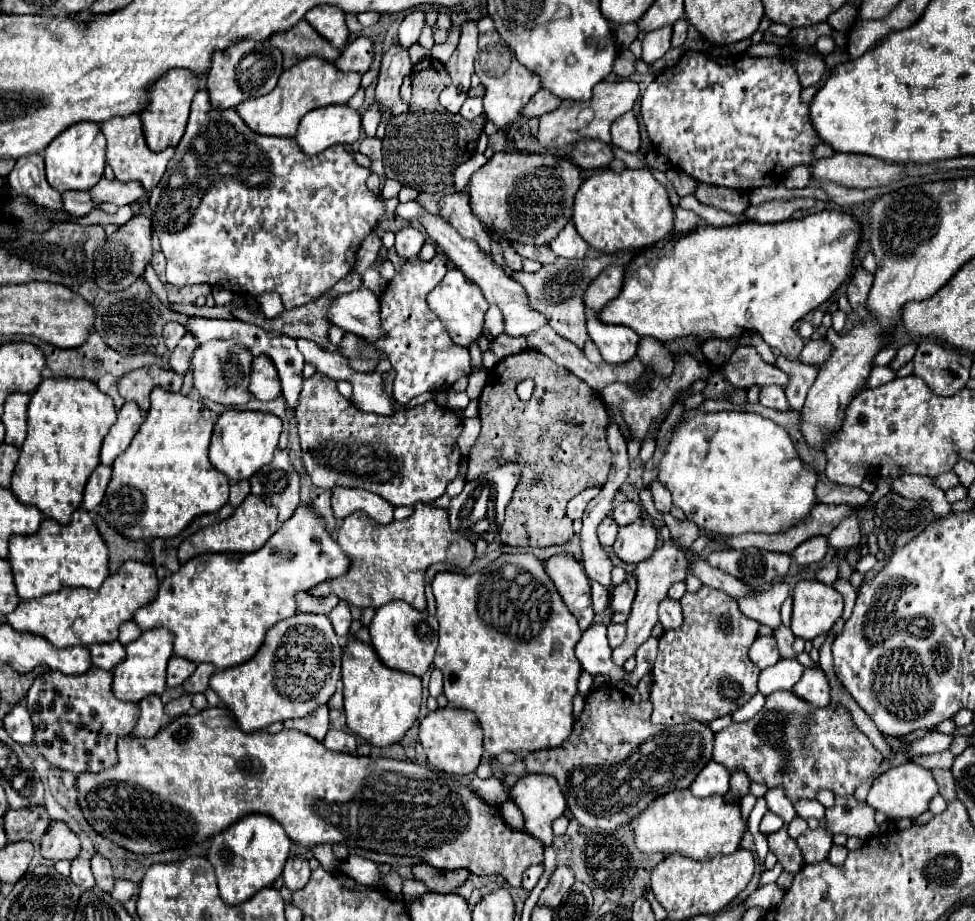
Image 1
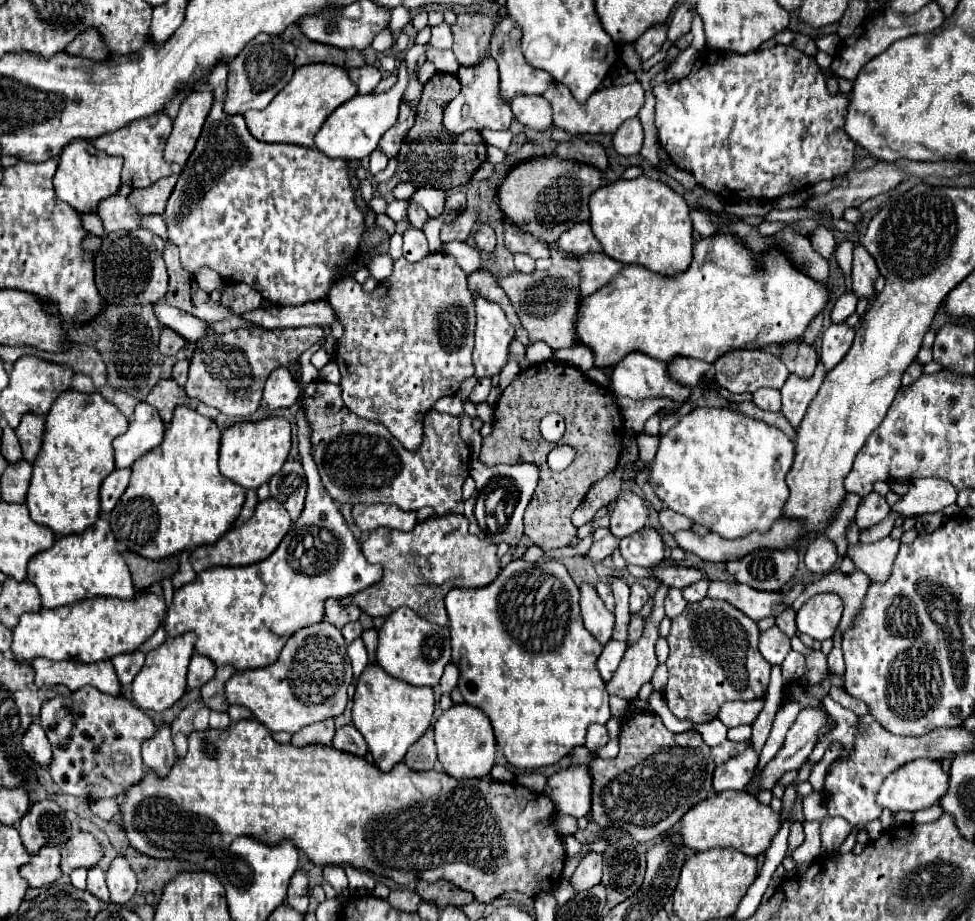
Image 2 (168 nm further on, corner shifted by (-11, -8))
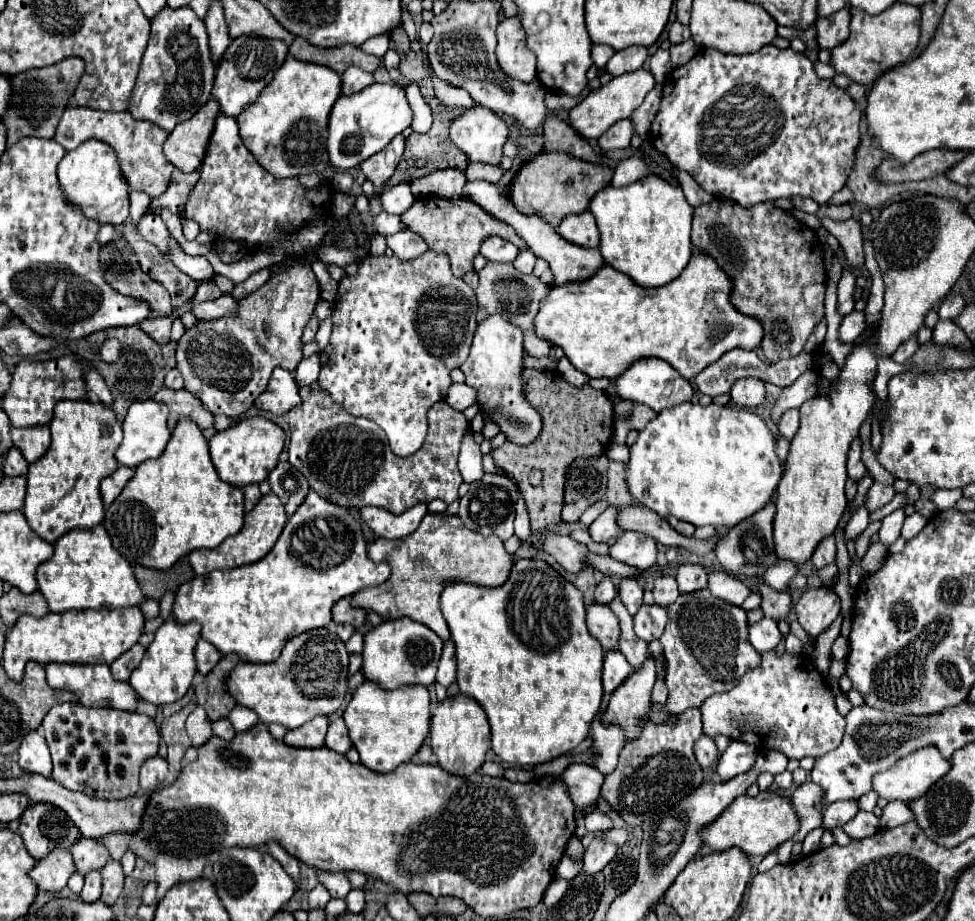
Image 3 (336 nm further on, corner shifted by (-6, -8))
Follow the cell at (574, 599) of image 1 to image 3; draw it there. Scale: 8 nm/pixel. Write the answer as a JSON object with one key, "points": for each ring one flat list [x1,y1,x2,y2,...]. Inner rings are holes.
{"points":[[592,604,586,608,586,624,588,632,602,644,604,650,618,648,618,618,606,604]]}

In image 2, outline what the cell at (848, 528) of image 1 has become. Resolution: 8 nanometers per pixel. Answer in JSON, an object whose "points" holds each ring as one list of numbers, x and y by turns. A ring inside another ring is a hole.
{"points":[[871,492,869,496,865,496,859,508,857,508,857,516,855,516,855,524,859,528,859,532,869,530,873,526,877,526,879,522,883,522,889,516,889,504,886,499,875,492]]}

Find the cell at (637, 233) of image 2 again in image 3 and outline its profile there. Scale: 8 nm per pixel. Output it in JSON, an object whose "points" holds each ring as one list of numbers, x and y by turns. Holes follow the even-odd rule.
{"points":[[644,176,634,184,622,188,606,186,602,192,598,192,592,198,590,212,594,214,600,230,600,252,604,262,628,274,636,284,644,288,656,288,672,282,674,278,680,276,680,272,684,270,684,266,692,256,690,226,692,226,694,208,686,202,680,186,674,186,658,176]]}

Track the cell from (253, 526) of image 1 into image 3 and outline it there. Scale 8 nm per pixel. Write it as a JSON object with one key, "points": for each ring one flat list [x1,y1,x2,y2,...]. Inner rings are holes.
{"points":[[266,494,260,498,260,502,256,504,256,508,252,512,246,514,246,520,244,520,244,528,234,534,234,536,228,536,218,548,214,550,194,550,188,558,190,558,190,564,194,568,196,574,210,574,212,570,218,570,218,568,236,568,236,566,244,566,244,564,254,564,256,560,264,558,272,546,276,544,284,524,286,524,286,514,284,514,284,506,280,502,280,498,276,494]]}

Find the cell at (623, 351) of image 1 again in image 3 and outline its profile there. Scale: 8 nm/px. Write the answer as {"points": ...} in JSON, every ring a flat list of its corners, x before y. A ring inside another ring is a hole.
{"points":[[648,358,648,360,634,362,622,376,618,376,614,380,614,384,618,386,620,398,646,404,654,412,660,412,664,408,678,406,682,402,690,402,694,398,694,386,690,384,690,380,682,378,668,362,662,362,658,358]]}

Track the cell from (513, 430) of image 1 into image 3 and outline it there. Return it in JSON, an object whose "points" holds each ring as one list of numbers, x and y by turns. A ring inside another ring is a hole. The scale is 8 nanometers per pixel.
{"points":[[524,370,522,382,524,382,522,390,530,392,532,406,538,408,542,414,544,430,540,438,530,446,516,446,512,442,504,442,498,450,490,454,498,468,506,470,508,474,514,474,528,506,532,534,540,534,548,528,556,528,562,522,560,518,562,498,564,498,562,490,564,490,566,470,574,462,574,458,590,458,604,454,606,446,610,444,614,430,614,408,606,392,594,390,588,384,584,388,574,388,558,372,554,378,552,372],[532,468,538,468,544,474,542,484,536,488,530,486,528,482,528,474]]}

